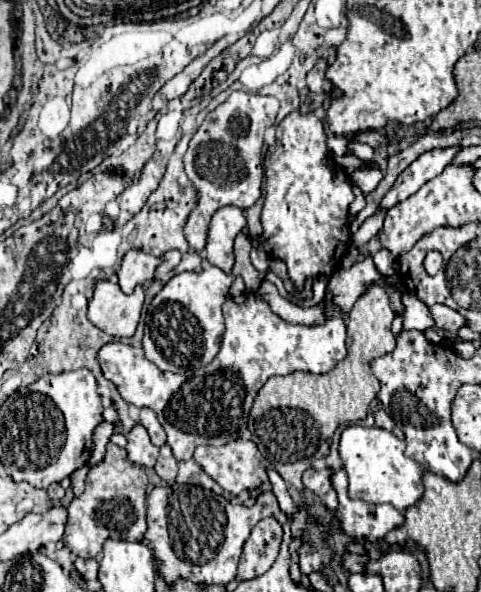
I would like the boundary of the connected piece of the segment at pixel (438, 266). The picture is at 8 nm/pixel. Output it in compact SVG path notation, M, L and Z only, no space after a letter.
M430 251L427 253L424 260L424 268L431 276L436 275L444 268L444 261L438 251Z

